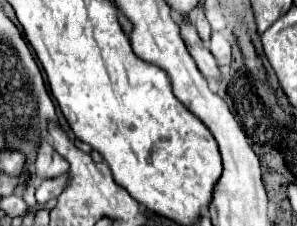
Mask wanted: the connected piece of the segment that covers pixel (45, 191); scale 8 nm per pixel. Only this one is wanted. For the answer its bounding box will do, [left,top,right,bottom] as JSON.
[36,175,68,205]

